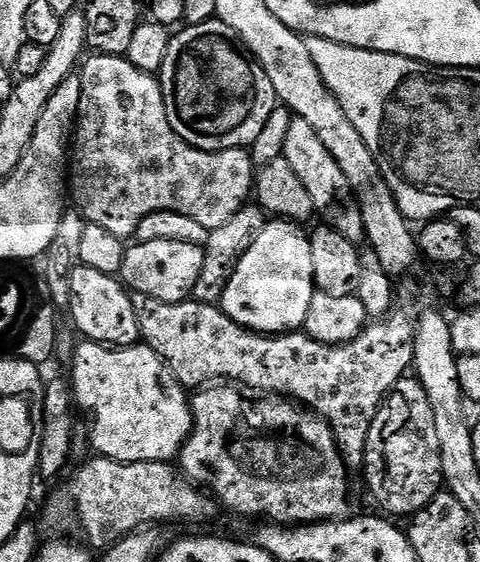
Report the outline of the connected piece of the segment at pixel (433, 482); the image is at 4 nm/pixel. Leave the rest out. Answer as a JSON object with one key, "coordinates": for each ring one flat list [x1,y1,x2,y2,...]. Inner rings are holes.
{"coordinates":[[421,392,415,394,386,394,379,405,377,416,369,428,369,436,363,453,361,473,367,477,367,486,375,497,375,502,388,515,414,515,430,504,435,495,440,493,444,485,443,469,441,468,441,448,437,444,437,427,433,421,433,408,429,404,429,396]]}

